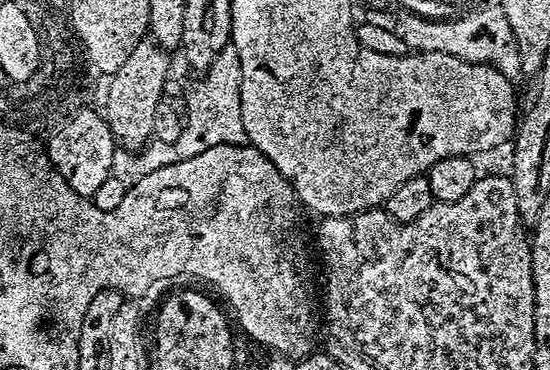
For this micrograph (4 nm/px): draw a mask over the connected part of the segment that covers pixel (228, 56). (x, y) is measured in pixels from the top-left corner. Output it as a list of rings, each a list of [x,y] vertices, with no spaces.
[[[228,45],[217,55],[217,61],[209,65],[207,71],[187,91],[187,111],[185,107],[185,130],[176,143],[166,144],[162,148],[163,163],[180,163],[189,161],[189,157],[197,157],[205,153],[205,149],[213,149],[217,145],[243,145],[247,143],[247,134],[241,121],[241,61],[237,57],[235,48]]]

